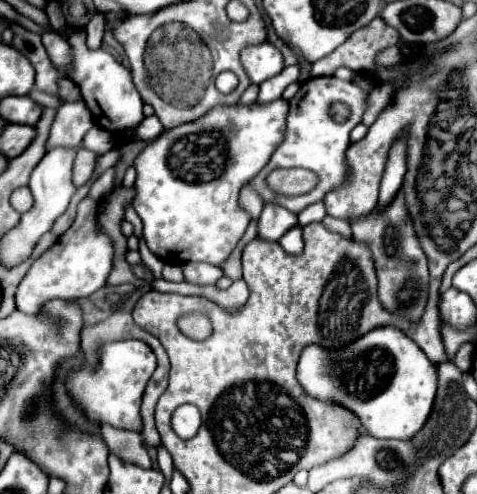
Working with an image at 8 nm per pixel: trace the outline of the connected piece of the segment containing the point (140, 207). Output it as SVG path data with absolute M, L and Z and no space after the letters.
M274 100L272 104L252 104L252 106L230 106L230 110L210 110L210 114L206 114L206 118L200 118L198 122L190 122L188 126L178 126L174 130L164 130L152 144L148 144L146 150L140 152L140 156L136 158L134 166L138 172L136 178L136 198L134 198L134 210L140 216L142 224L144 224L144 240L146 246L164 262L168 264L186 264L186 262L208 262L214 266L220 266L228 254L234 250L238 238L242 238L248 222L250 222L250 214L246 210L240 208L238 204L238 194L240 188L244 184L248 184L270 160L270 156L274 154L274 150L280 146L280 142L284 140L286 134L286 116L288 116L288 102L286 100Z

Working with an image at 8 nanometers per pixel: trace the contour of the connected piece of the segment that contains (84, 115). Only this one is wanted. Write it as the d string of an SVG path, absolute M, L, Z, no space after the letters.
M82 100L70 104L64 102L52 122L50 136L46 140L46 150L52 148L78 148L82 146L84 134L94 126L90 110Z

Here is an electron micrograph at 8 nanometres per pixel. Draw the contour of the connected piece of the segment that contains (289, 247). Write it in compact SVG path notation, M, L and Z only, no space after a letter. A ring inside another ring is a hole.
M300 226L290 228L278 242L280 242L280 246L288 254L300 254L302 252L302 246L304 246L304 242L302 242L302 228Z

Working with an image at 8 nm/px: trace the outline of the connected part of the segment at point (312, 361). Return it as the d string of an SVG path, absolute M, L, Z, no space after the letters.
M378 326L360 336L358 340L346 344L346 348L326 350L318 344L310 344L302 350L298 368L296 368L298 384L316 400L338 404L350 410L360 422L362 430L374 438L394 438L394 440L412 440L414 434L426 424L436 388L438 388L438 368L428 356L396 326Z

